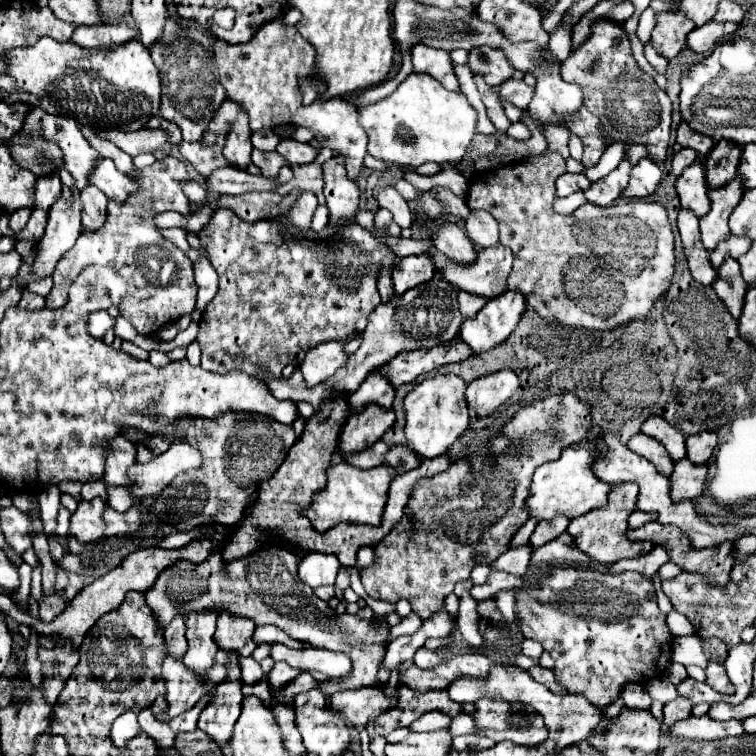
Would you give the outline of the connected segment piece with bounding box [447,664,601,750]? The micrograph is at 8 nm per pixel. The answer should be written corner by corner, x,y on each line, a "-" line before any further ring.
495,664
485,678
459,676
447,686
447,694
453,702
459,702
459,704
475,704
481,698
501,698
513,706
517,704
521,708
527,708
527,706
533,708
544,719
547,732
549,732
547,740
555,742
555,750
561,750
585,740
601,718
601,712
585,696
553,694
545,684
537,682
529,672
521,670
519,666
507,668
503,664

